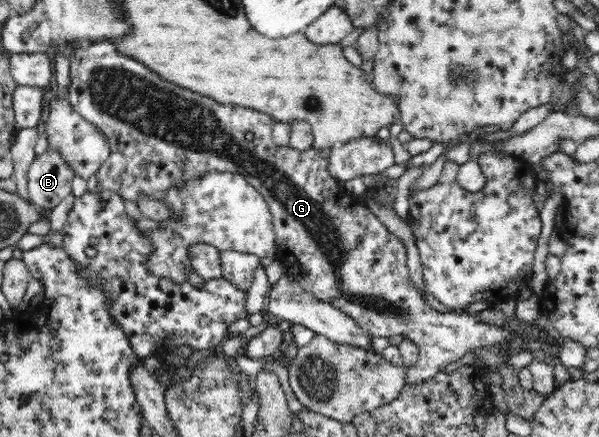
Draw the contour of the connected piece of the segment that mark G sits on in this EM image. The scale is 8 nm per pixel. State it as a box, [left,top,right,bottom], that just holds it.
[68,41,517,384]

